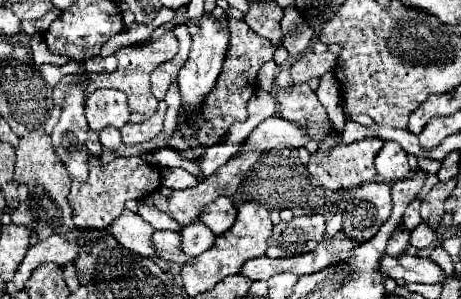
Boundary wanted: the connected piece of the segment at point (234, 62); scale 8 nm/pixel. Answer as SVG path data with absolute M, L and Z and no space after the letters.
M229 18L229 28L231 28L231 48L227 52L227 60L223 64L223 70L217 78L215 88L203 100L201 114L203 114L205 122L201 126L195 126L195 124L177 126L171 134L171 138L167 138L167 146L177 152L183 152L187 160L203 158L205 150L209 146L219 144L227 136L227 130L231 124L247 120L247 102L255 92L257 72L265 62L269 62L273 58L273 54L277 50L277 46L271 44L271 40L263 40L261 36L251 32L251 28L247 28L247 24L243 20Z

